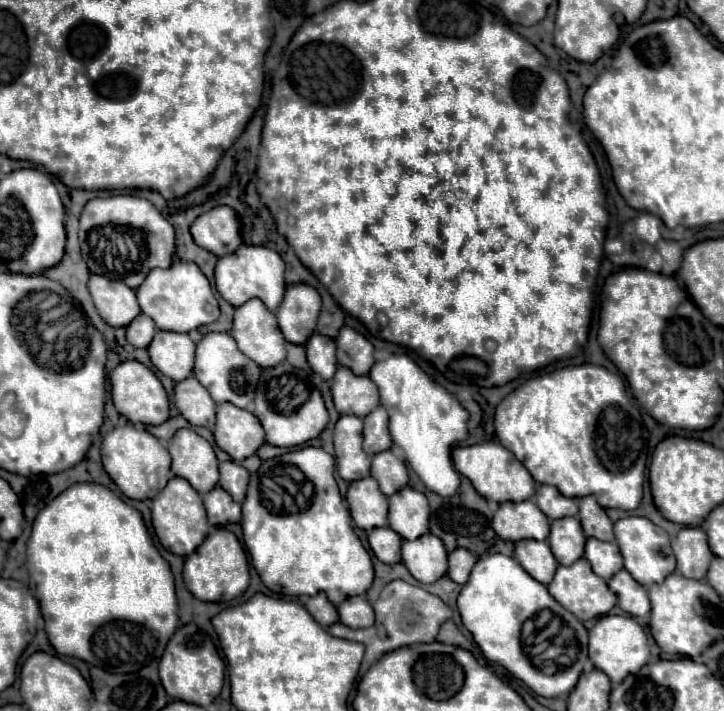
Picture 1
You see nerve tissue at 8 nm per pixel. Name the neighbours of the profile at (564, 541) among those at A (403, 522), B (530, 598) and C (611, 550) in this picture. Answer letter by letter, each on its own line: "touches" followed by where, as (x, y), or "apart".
A: apart
B: apart
C: touches (584, 547)

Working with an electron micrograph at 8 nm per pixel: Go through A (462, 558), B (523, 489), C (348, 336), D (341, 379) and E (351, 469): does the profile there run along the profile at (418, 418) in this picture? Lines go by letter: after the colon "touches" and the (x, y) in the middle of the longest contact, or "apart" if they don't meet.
A: apart
B: touches (452, 459)
C: touches (372, 366)
D: touches (376, 386)
E: apart

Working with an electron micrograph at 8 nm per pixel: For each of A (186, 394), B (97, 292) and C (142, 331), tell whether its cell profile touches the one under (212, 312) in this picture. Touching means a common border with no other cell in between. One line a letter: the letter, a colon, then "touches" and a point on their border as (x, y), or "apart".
A: apart
B: touches (137, 301)
C: touches (150, 318)

